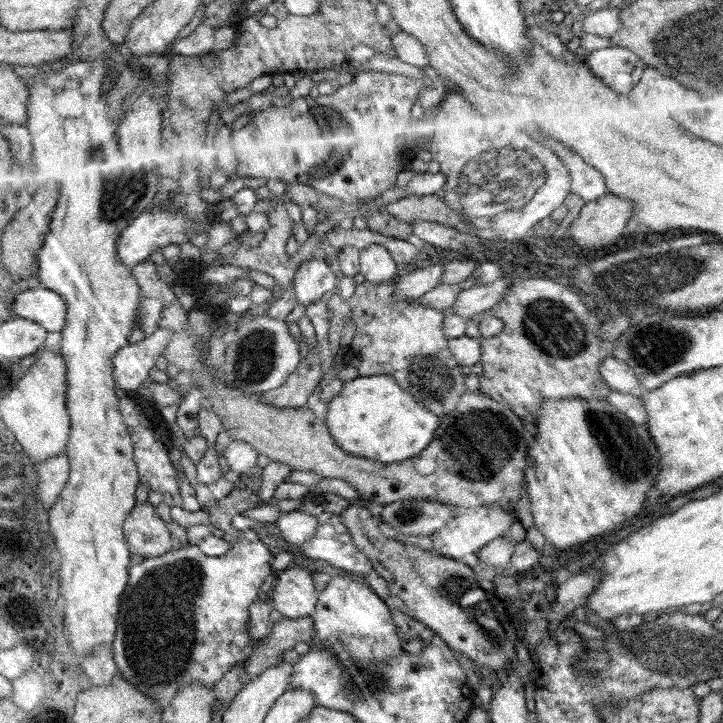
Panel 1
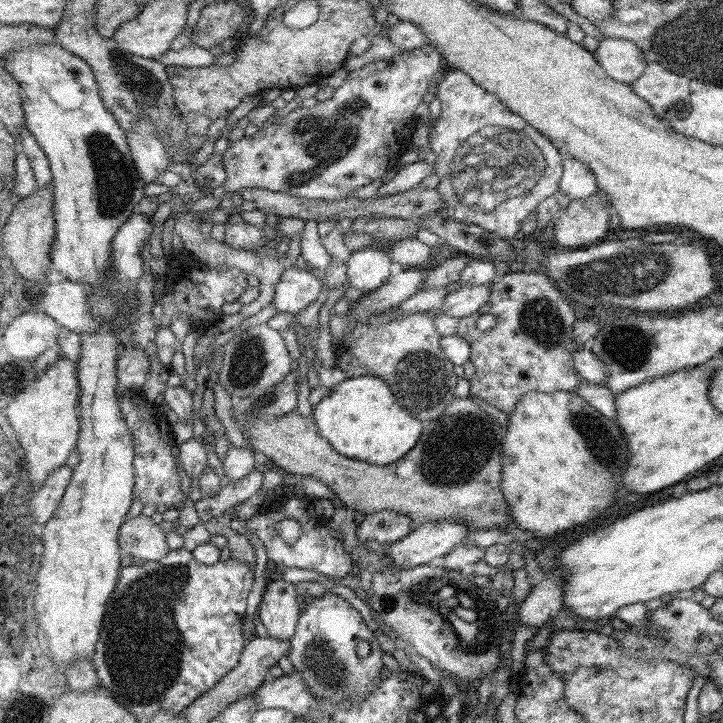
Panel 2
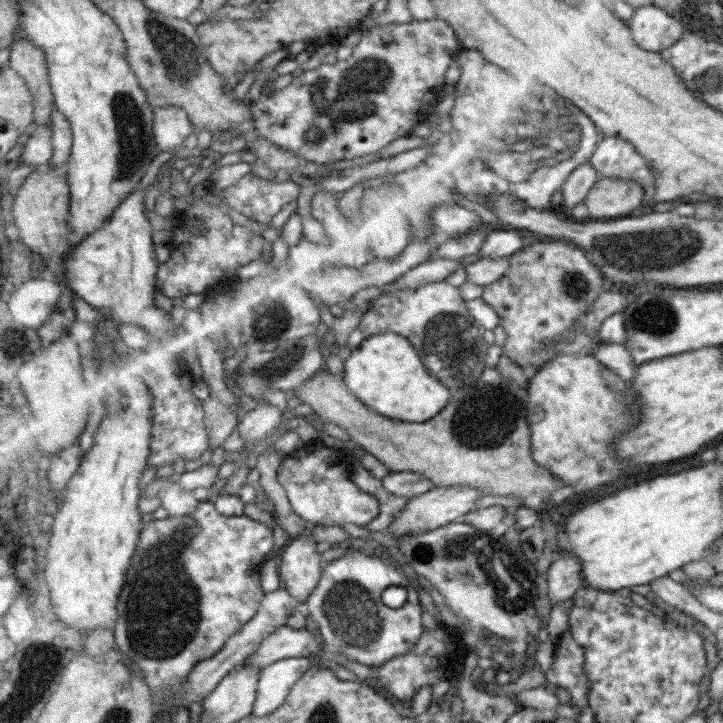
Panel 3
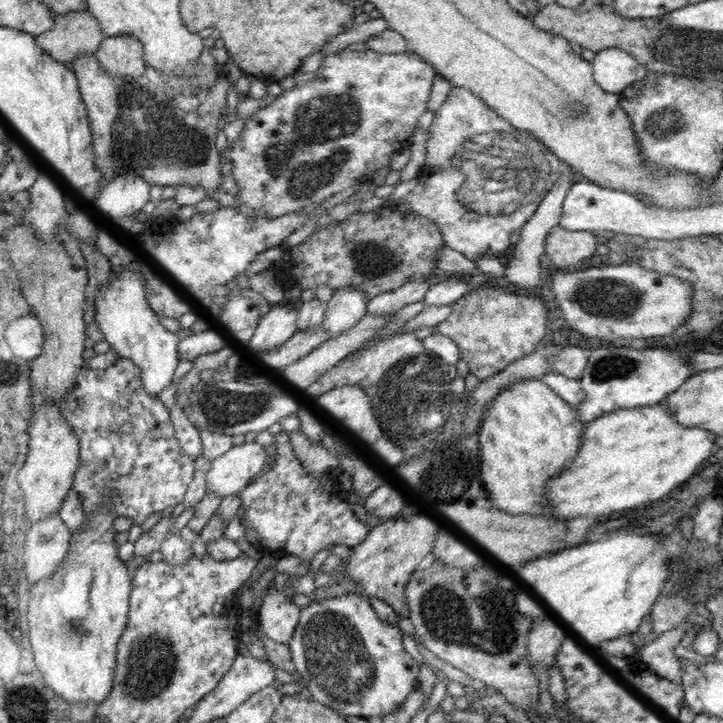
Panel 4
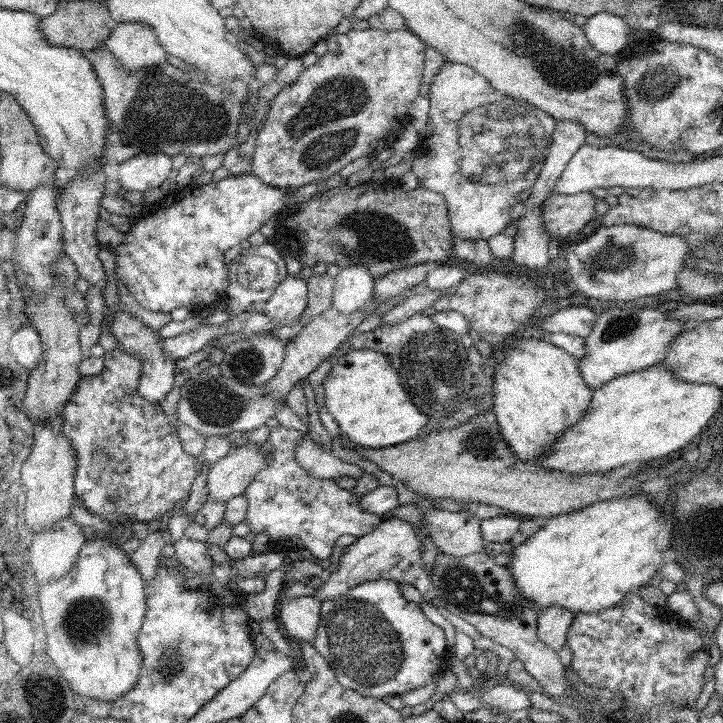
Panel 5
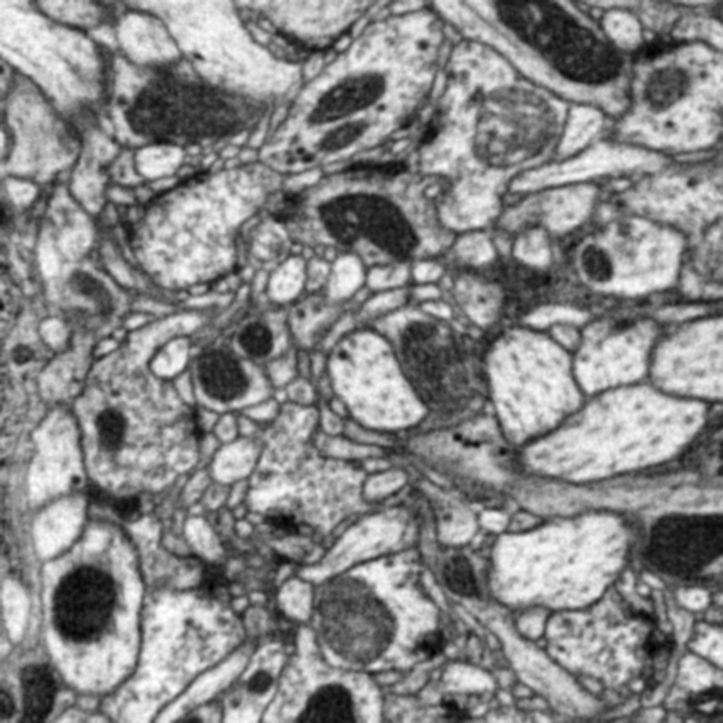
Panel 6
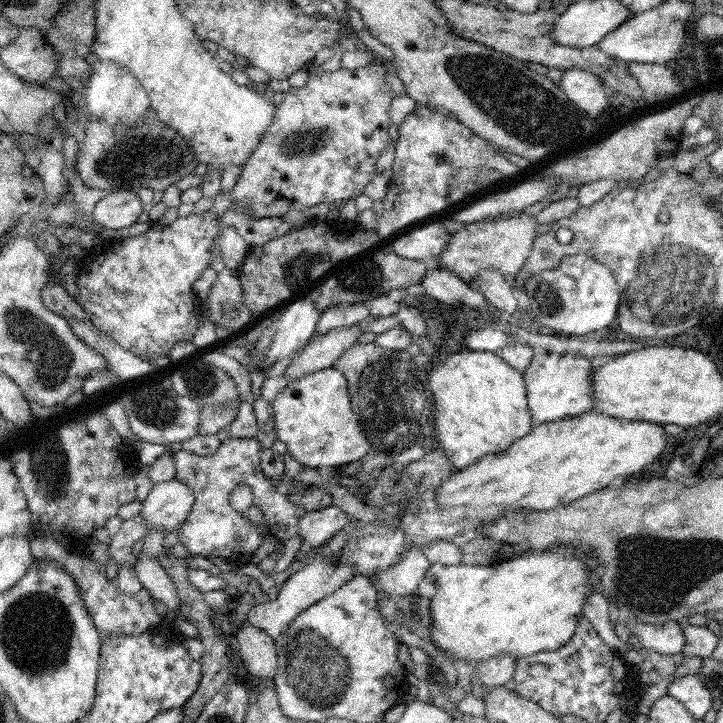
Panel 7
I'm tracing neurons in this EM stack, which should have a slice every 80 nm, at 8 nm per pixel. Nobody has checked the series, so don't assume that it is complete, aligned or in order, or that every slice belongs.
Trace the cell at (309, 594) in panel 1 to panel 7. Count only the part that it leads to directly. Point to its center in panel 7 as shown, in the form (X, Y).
(259, 651)

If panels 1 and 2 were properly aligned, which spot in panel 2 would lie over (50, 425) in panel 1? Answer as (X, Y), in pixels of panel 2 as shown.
(56, 430)

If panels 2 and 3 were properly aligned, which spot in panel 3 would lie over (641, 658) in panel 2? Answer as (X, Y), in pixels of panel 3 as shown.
(661, 628)

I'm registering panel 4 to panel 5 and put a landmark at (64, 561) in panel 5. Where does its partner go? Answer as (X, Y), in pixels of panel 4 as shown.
(55, 568)

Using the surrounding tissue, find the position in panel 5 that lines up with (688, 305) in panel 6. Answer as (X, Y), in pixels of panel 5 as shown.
(679, 309)

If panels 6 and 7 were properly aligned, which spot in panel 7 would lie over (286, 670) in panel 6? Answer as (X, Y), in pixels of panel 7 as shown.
(248, 717)

